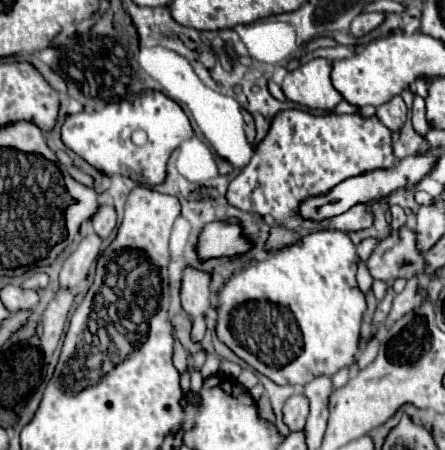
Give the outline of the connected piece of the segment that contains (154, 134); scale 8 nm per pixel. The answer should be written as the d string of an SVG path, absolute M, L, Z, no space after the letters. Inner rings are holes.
M147 90L133 104L119 102L119 104L107 104L103 110L91 114L87 112L73 114L61 126L61 138L65 146L71 148L75 154L79 154L93 168L109 176L119 174L123 170L131 170L131 178L147 186L157 186L165 182L167 160L171 152L191 136L193 128L181 106L155 90ZM137 130L141 132L139 146L133 142L133 134Z

